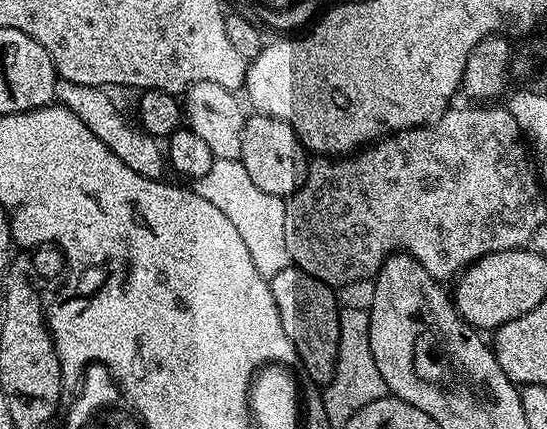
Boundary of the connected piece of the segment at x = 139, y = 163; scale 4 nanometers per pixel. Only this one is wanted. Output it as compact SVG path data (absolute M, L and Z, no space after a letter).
M58 79L55 100L56 103L62 104L64 108L71 110L71 114L75 114L82 120L87 126L87 130L91 130L91 134L95 134L95 138L99 138L99 142L106 144L115 155L123 158L123 162L127 162L127 166L131 166L131 170L135 170L135 174L149 176L152 180L162 179L163 152L158 141L141 131L140 127L134 126L132 123L129 125L121 117L120 110L113 105L113 100L107 93L105 88L92 88L83 86L79 82Z

